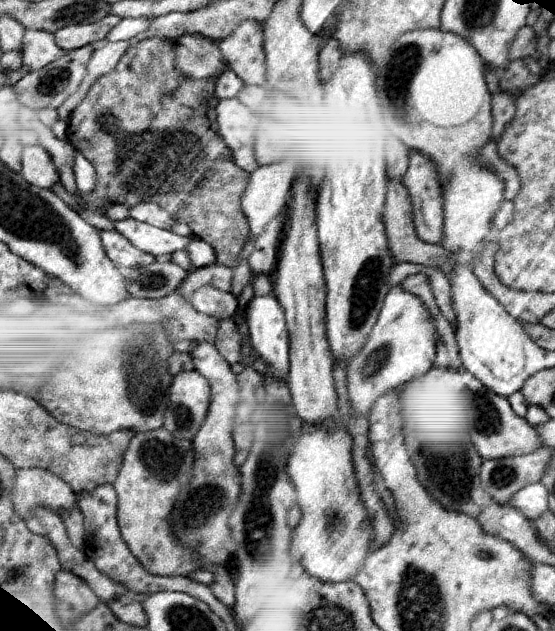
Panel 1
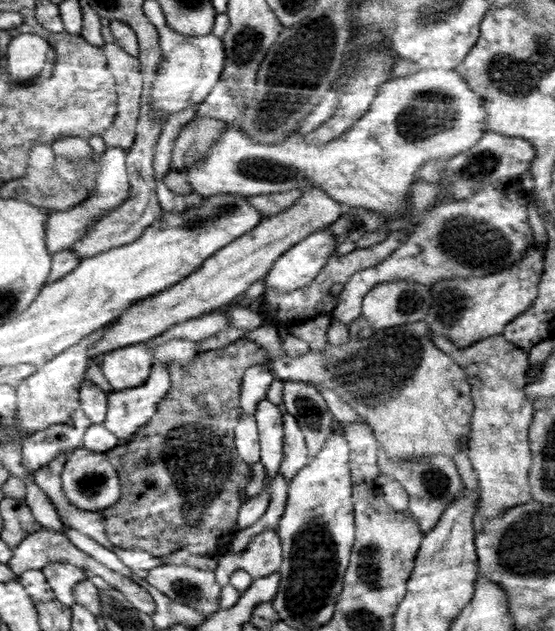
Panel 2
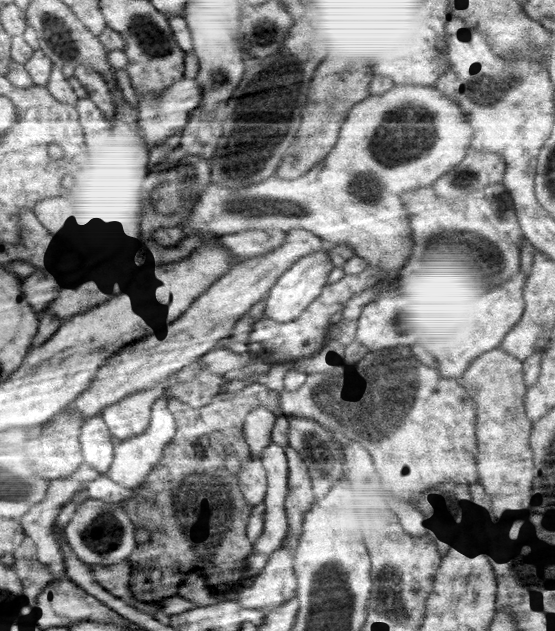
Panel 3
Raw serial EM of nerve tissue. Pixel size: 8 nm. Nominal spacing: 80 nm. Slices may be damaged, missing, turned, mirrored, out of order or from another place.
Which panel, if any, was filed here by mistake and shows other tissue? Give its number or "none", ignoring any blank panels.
none

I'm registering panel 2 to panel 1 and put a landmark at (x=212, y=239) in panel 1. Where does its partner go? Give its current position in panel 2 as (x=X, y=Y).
(x=237, y=373)

